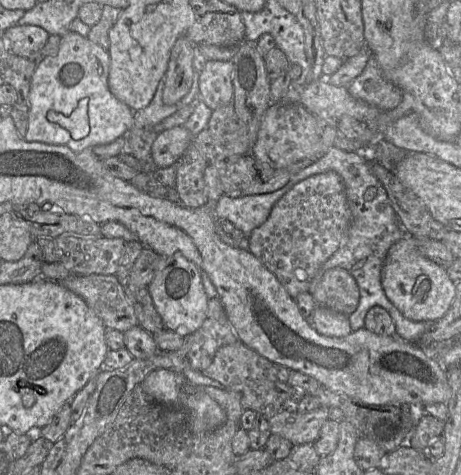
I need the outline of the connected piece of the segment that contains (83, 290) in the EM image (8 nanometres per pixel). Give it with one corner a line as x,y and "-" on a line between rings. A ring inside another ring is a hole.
71,275
56,282
81,297
106,329
124,333
138,325
134,309
116,275

